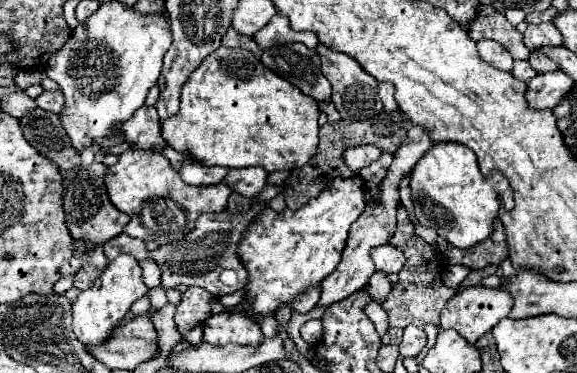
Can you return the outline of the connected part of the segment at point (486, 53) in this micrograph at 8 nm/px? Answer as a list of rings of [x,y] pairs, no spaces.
[[[479,41],[477,49],[479,49],[481,59],[487,61],[489,65],[493,65],[501,71],[511,71],[513,69],[513,57],[507,53],[507,49],[497,45],[495,41]]]

